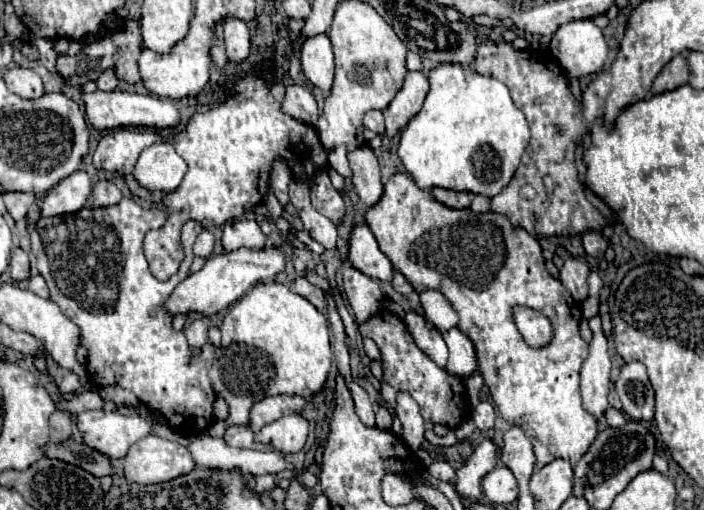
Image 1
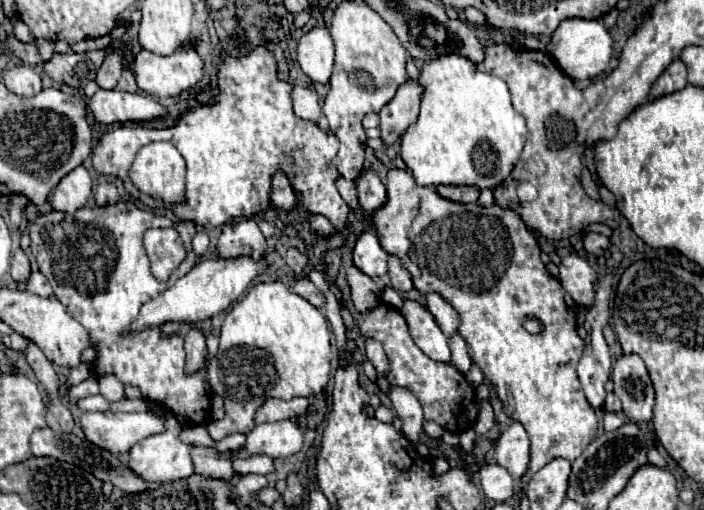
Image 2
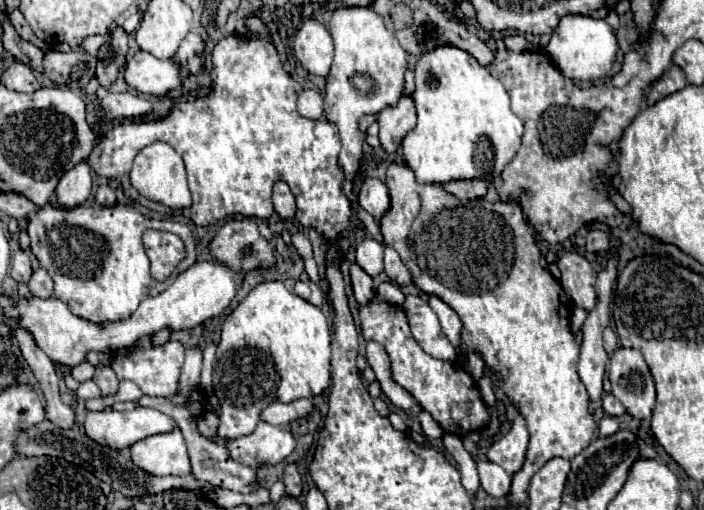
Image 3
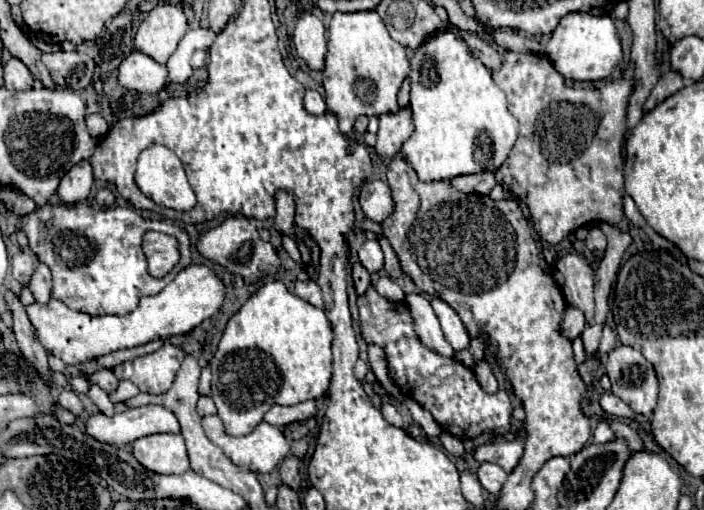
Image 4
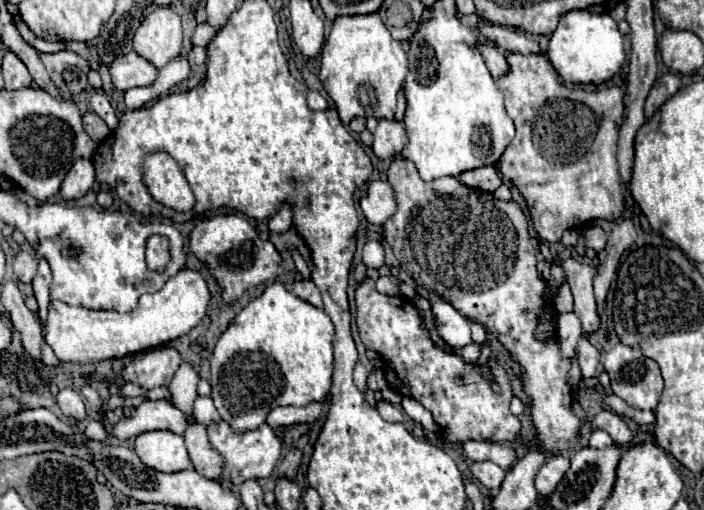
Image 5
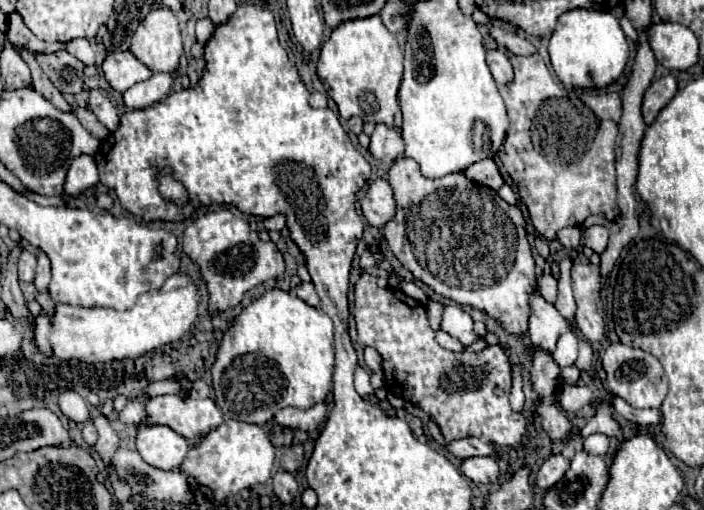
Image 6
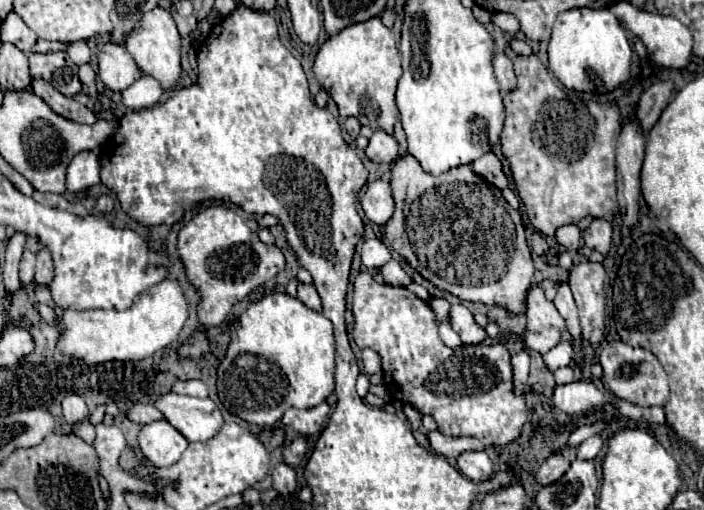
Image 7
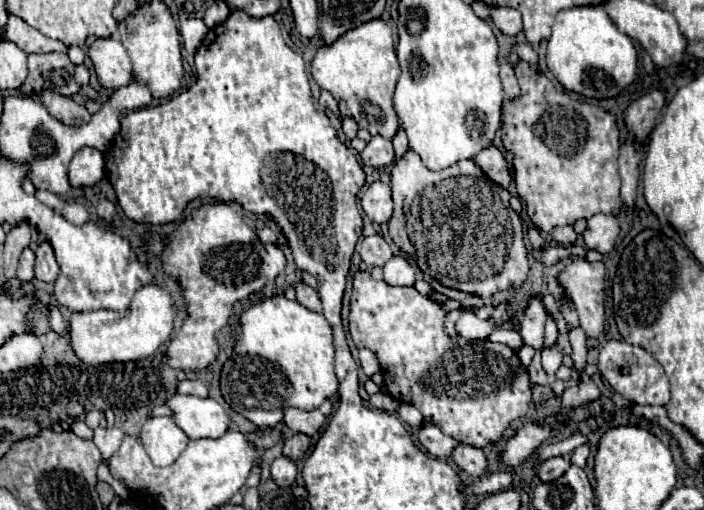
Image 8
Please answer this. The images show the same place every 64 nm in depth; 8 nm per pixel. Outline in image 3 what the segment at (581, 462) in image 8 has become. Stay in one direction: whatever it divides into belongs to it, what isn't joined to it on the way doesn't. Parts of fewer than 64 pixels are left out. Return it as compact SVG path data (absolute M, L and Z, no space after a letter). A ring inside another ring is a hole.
M604 416L604 418L600 420L600 424L598 424L598 436L600 436L600 438L612 436L612 434L618 432L618 430L620 430L620 424L618 424L618 420L612 418L612 416Z

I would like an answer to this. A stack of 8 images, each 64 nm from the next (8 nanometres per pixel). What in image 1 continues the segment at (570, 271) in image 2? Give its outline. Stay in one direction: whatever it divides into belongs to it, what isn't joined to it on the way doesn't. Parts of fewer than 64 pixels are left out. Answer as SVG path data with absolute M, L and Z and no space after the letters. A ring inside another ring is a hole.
M568 258L560 268L560 282L576 302L584 302L588 298L588 274L590 268L582 258Z

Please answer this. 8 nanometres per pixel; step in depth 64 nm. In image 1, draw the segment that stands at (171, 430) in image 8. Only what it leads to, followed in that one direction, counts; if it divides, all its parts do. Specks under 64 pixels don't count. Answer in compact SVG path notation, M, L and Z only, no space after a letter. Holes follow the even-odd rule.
M150 434L128 450L124 476L134 484L156 484L184 476L192 472L194 466L186 446Z

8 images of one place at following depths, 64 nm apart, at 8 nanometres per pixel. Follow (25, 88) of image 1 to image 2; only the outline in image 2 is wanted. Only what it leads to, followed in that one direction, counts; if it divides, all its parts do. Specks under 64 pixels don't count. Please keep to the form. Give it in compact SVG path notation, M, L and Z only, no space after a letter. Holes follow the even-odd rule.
M14 66L4 72L4 84L10 92L20 96L36 96L42 90L40 76L30 66Z

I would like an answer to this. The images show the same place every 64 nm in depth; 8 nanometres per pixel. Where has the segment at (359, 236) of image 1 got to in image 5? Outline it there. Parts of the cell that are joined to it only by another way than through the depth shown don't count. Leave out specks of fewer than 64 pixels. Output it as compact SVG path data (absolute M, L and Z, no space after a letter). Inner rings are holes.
M366 242L364 252L362 252L362 260L368 268L382 268L384 266L384 248L380 242Z

